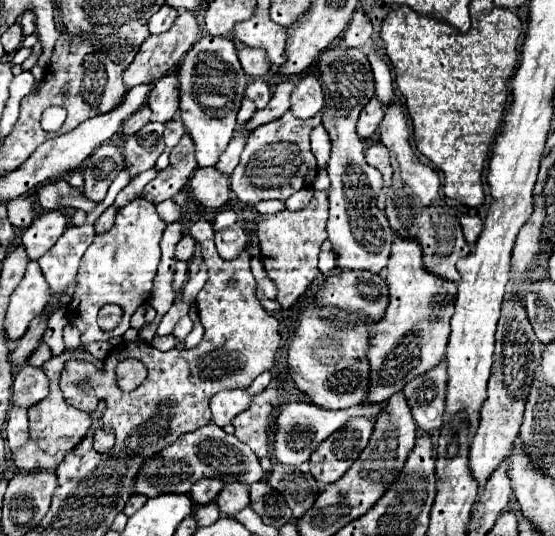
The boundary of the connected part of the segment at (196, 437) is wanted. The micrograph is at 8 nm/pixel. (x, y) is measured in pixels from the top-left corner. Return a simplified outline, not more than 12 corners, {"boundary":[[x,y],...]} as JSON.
{"boundary":[[207,424],[137,472],[135,492],[189,494],[201,478],[251,486],[259,458]]}

